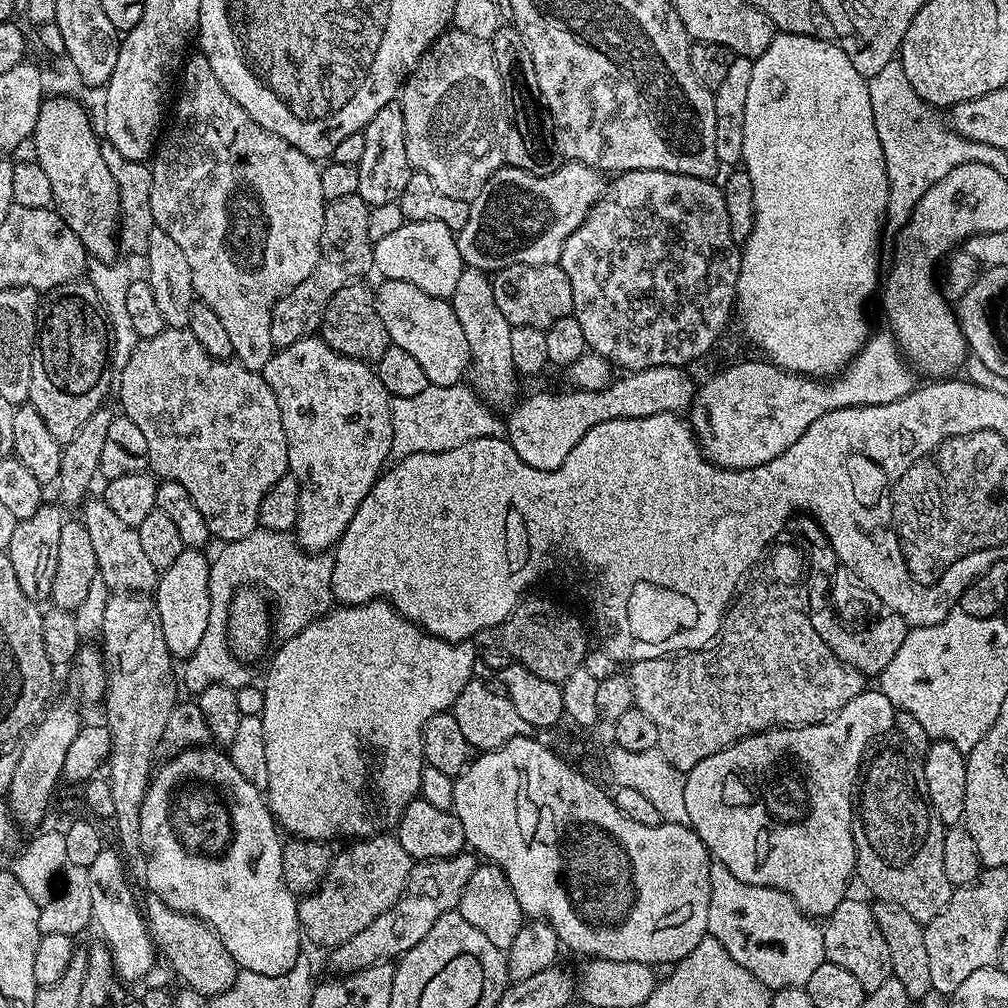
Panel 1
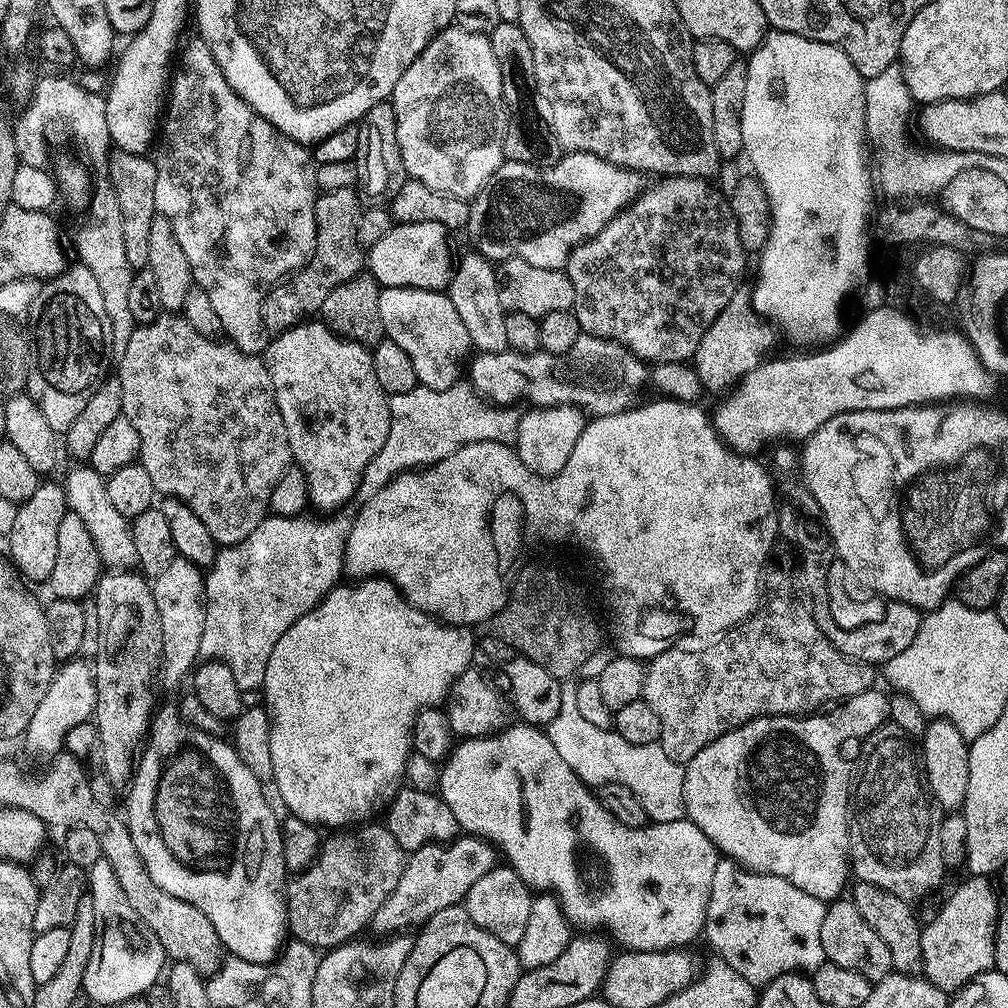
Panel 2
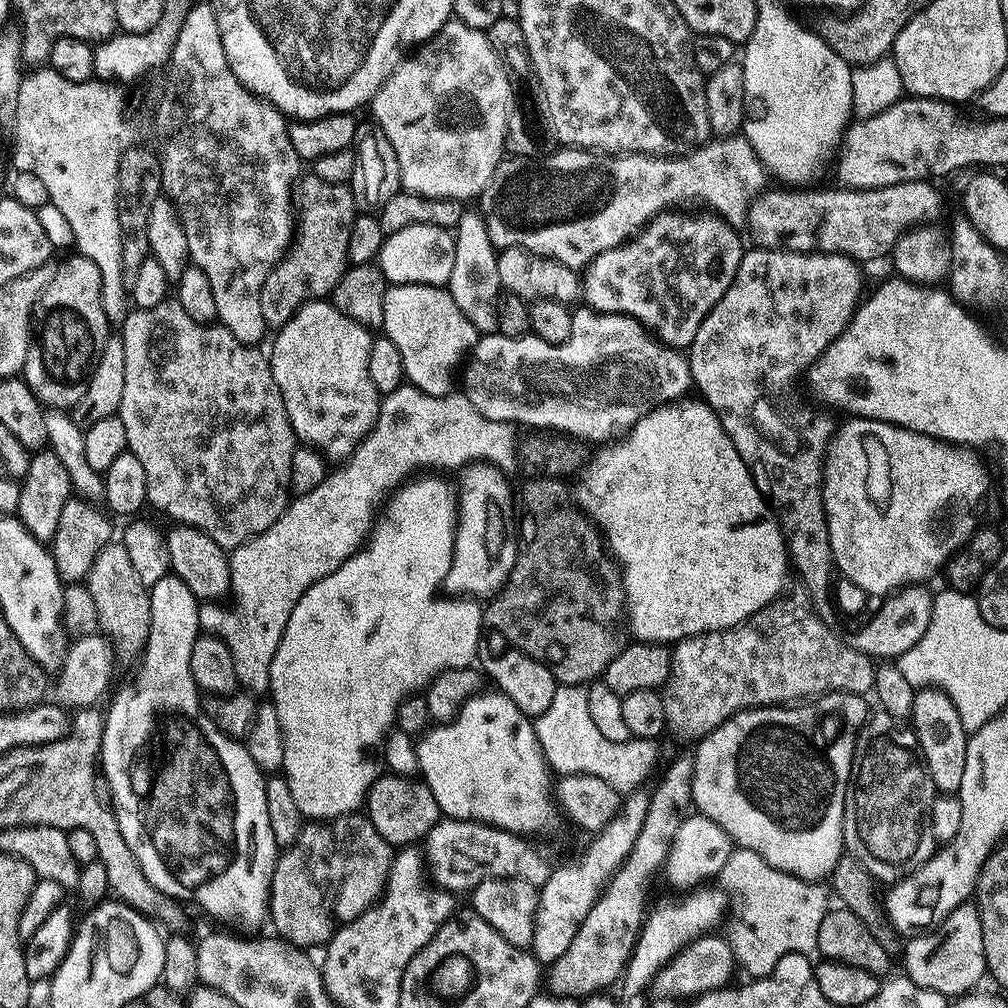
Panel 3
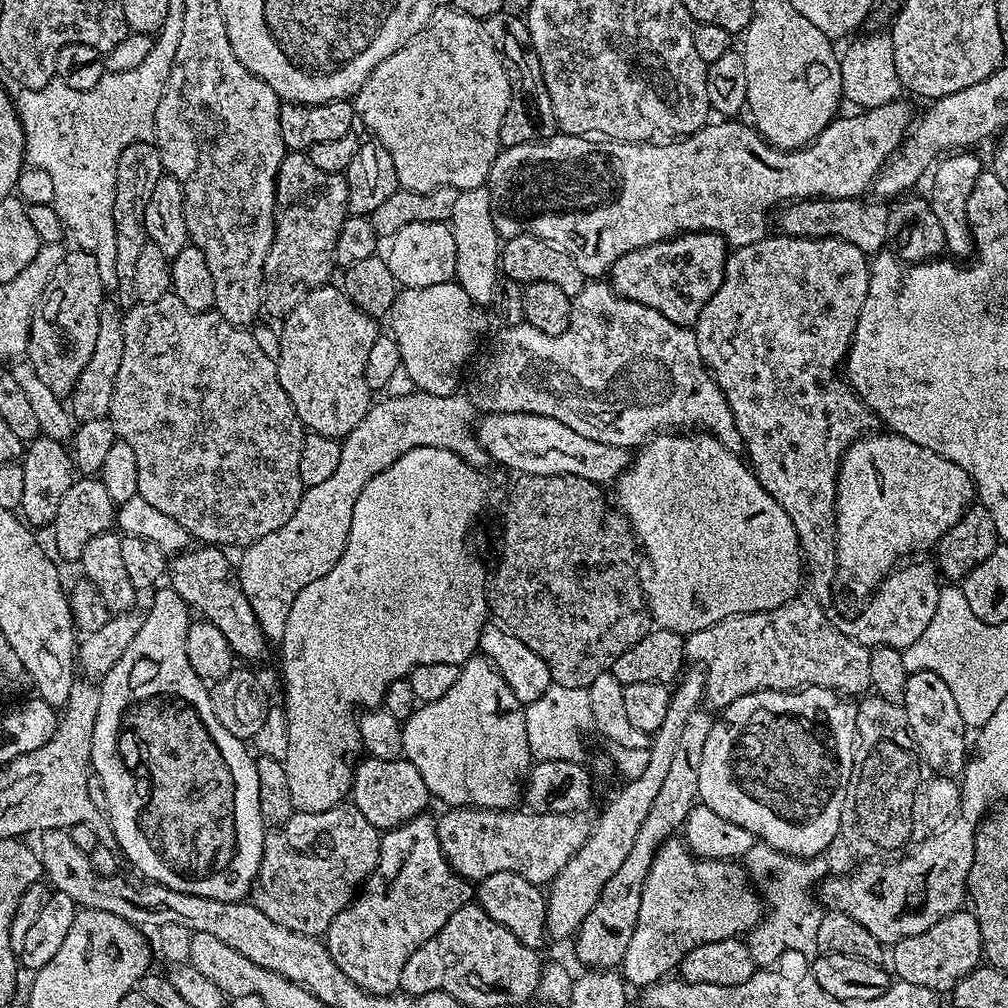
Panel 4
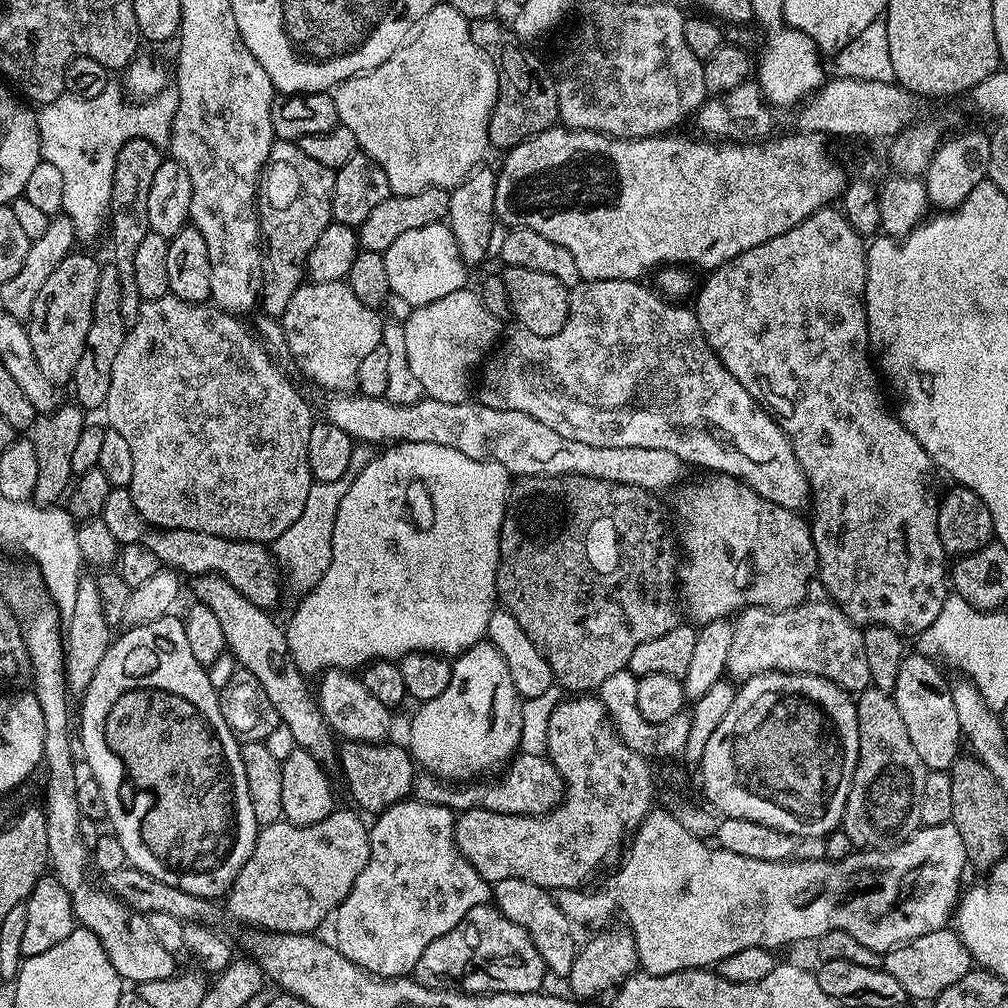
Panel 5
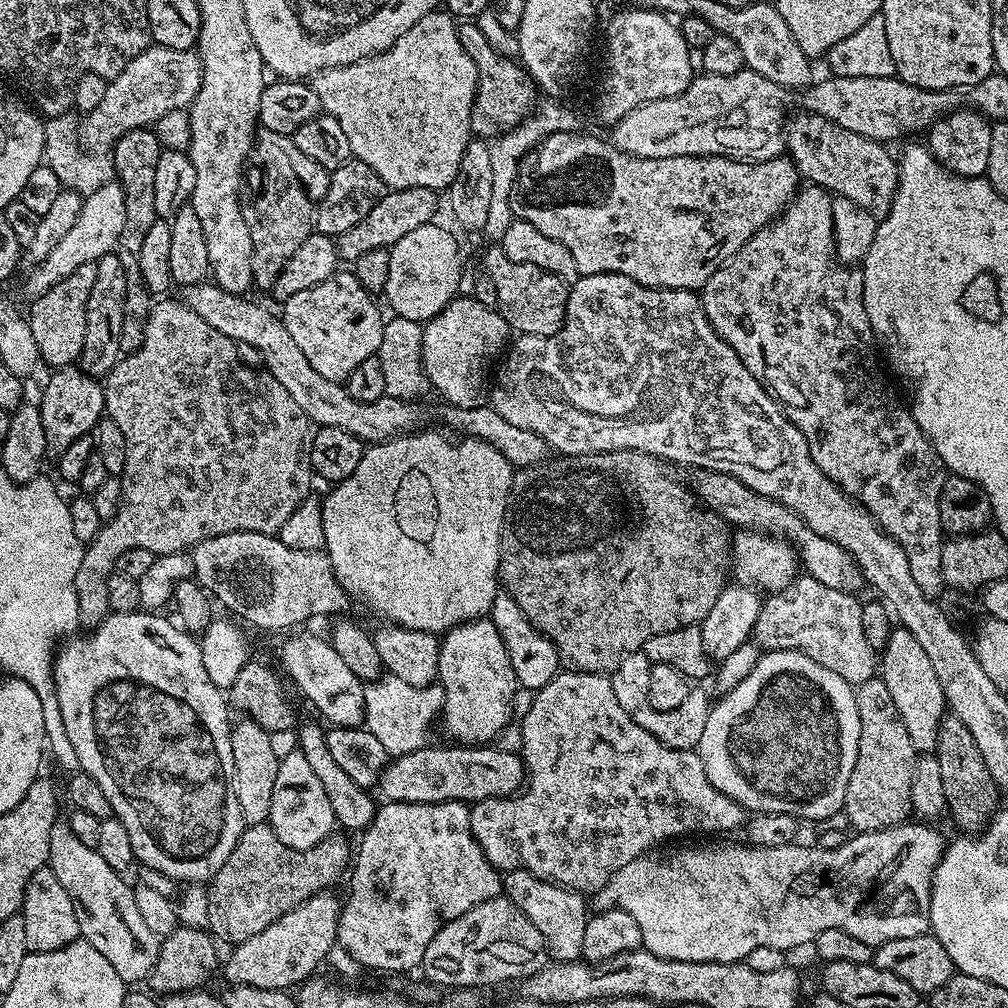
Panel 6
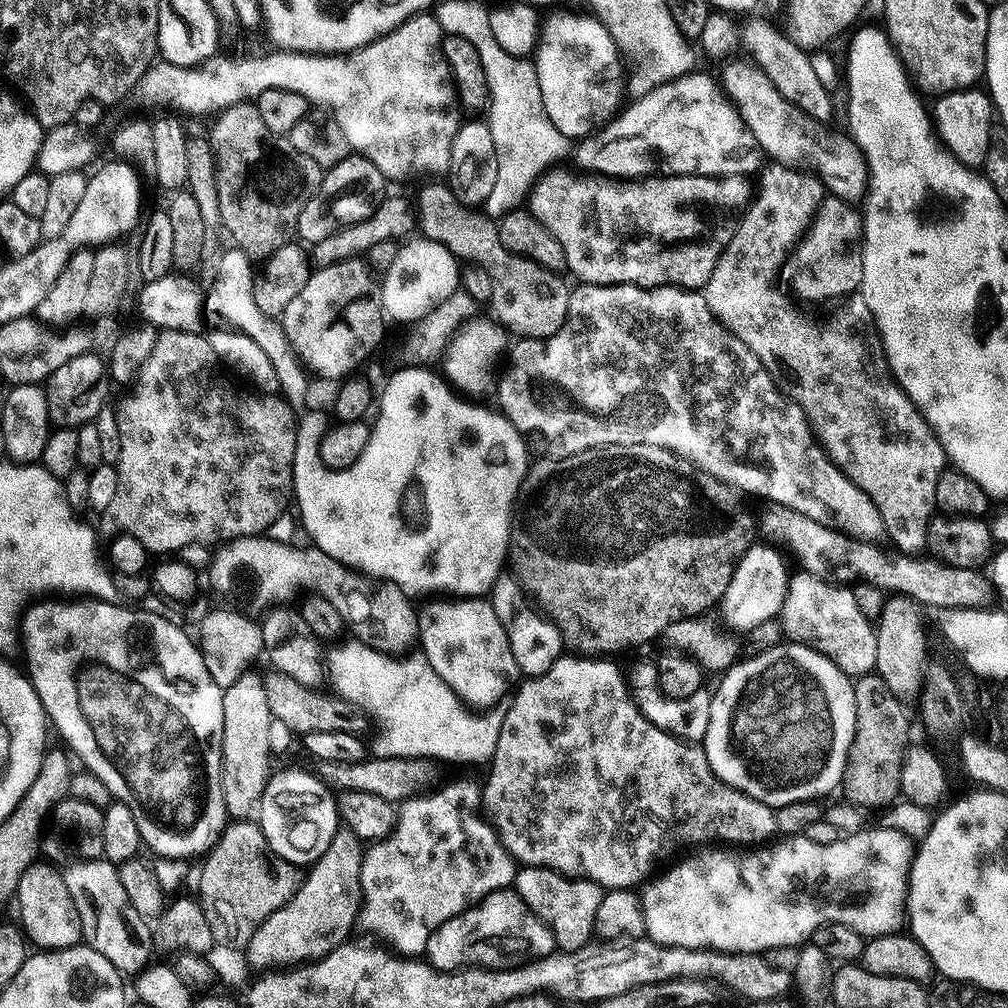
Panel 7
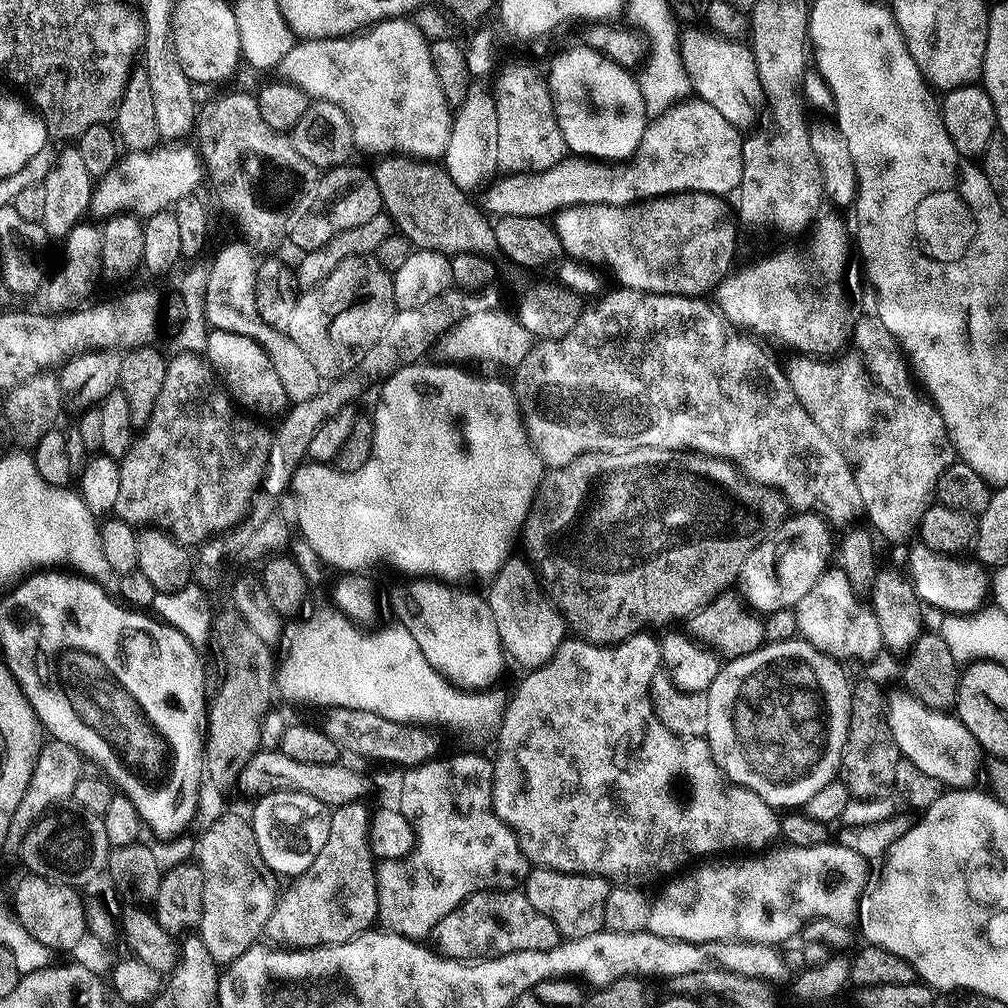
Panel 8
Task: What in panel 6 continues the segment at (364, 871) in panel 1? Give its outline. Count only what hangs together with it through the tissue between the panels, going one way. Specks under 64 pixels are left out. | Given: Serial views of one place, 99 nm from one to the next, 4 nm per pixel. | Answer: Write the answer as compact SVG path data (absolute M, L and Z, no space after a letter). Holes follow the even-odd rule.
M250 824L238 838L238 846L226 858L226 866L214 874L208 890L208 913L210 922L208 928L217 941L225 940L228 946L240 944L246 938L254 938L254 934L262 934L270 922L274 922L282 914L286 914L292 908L296 908L304 900L309 900L314 894L331 889L332 883L340 875L347 873L350 868L350 848L339 834L333 834L327 840L318 842L310 850L294 850L286 846L276 837L271 824Z

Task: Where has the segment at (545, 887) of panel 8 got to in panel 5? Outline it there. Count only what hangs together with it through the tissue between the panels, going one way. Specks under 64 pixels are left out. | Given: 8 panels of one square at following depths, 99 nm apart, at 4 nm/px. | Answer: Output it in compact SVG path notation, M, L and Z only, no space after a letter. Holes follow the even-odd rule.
M502 878L495 881L492 889L492 900L494 906L510 922L522 926L526 934L530 934L530 942L542 954L542 962L549 973L552 972L560 978L566 978L570 974L570 966L574 966L574 958L578 951L578 939L572 933L573 921L562 914L562 910L554 902L551 891L547 888L534 886L534 882L526 882L522 878Z

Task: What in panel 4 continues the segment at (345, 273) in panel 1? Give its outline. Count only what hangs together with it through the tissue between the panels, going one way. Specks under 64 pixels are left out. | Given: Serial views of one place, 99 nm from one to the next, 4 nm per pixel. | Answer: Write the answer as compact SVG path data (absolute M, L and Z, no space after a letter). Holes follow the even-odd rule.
M289 151L285 155L282 166L278 170L278 178L276 179L276 229L274 230L274 238L270 242L270 250L266 254L266 262L264 263L264 286L262 289L262 312L266 317L277 316L283 318L294 310L294 306L298 306L298 302L302 302L302 298L306 298L306 294L310 294L314 290L325 287L329 283L328 280L332 276L332 271L337 271L336 263L336 243L338 242L338 234L342 230L342 222L346 222L346 218L350 215L348 206L348 197L350 189L347 179L341 174L326 174L326 170L318 170L318 166L314 166L308 161L307 155L302 152Z

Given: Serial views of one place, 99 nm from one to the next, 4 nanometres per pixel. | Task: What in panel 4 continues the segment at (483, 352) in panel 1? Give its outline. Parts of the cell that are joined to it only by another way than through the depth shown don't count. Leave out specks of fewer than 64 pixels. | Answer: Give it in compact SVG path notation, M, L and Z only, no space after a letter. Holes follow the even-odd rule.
M487 186L460 191L450 227L454 234L456 251L455 283L460 284L462 290L466 290L466 294L475 304L487 306L490 302L490 294L494 294L494 286L501 275L500 246L502 243L502 237L494 226L494 218L490 210L490 190Z

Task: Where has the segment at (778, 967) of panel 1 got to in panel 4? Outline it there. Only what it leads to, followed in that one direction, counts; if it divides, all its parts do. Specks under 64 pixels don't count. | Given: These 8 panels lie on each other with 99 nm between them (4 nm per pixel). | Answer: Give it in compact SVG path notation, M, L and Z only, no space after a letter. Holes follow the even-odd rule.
M758 842L742 857L743 867L751 879L762 889L768 911L747 935L746 943L757 967L773 967L786 952L800 954L811 962L820 954L818 948L818 925L823 909L809 895L810 888L830 875L830 863L825 853L807 858L787 855L768 844Z

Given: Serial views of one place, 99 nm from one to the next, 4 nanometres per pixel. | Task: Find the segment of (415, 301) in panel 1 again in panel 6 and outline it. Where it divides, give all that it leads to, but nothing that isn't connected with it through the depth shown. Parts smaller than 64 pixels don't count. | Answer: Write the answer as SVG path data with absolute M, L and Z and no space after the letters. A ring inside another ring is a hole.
M468 294L457 295L433 316L436 317L429 324L427 322L423 325L421 334L421 362L427 383L432 388L436 387L436 392L444 399L445 405L454 408L485 407L486 384L484 388L484 379L487 378L488 371L492 368L492 359L496 355L499 357L505 351L510 340L510 329L506 318L502 318L502 314L496 308L482 306L482 302L478 302Z

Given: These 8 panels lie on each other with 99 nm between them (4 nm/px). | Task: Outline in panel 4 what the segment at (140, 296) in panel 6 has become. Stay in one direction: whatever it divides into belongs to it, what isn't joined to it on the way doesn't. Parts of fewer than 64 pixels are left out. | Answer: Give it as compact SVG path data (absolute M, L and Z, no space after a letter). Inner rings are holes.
M139 140L126 146L126 150L118 154L118 170L114 186L114 270L116 271L114 300L124 310L137 303L134 294L134 269L136 269L142 246L149 243L146 234L146 206L150 202L150 194L154 191L154 186L158 186L158 178L162 175L165 175L165 171L160 151L155 143Z

